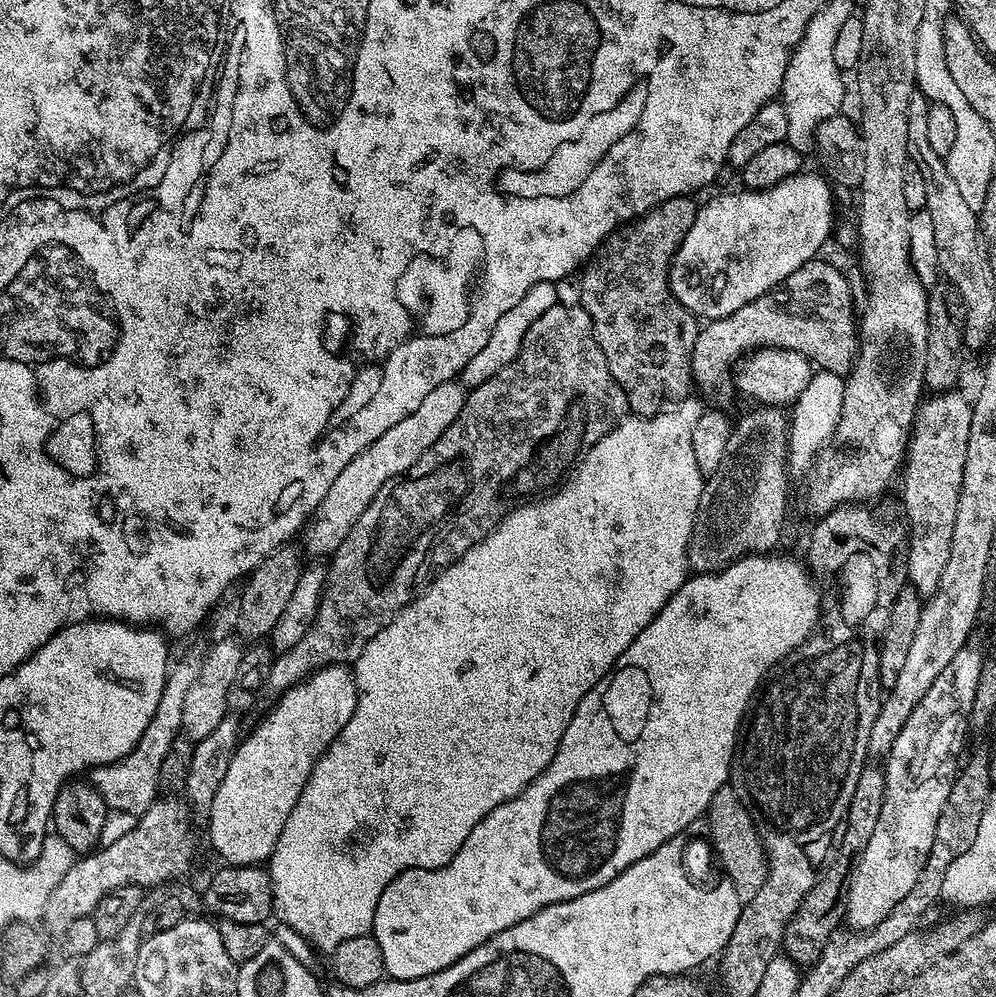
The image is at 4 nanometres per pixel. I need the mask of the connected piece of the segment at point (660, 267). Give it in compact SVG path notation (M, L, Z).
M691 195L675 196L657 204L643 216L619 227L583 265L578 303L590 314L598 346L610 366L610 374L622 386L629 409L637 416L657 416L665 408L689 399L693 391L692 351L698 331L697 317L672 296L668 272L680 243L694 225L698 209Z

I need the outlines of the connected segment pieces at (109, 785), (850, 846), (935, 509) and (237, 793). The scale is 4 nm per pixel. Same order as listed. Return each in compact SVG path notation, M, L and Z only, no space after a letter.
M184 656L168 669L166 686L162 690L162 698L158 702L158 710L154 710L154 718L150 718L150 726L146 726L146 734L138 738L134 750L126 754L117 764L103 764L91 769L90 783L96 787L98 794L108 804L113 813L124 813L141 817L144 811L158 798L160 787L160 771L166 754L170 754L172 743L182 732L182 706L186 703L186 694L190 686L194 686L194 678L198 678L202 660L197 656Z
M866 766L858 778L854 794L850 798L848 818L844 822L844 837L840 843L839 853L830 862L830 867L817 880L816 885L806 894L806 898L798 906L794 918L784 931L783 955L787 956L797 966L811 966L822 954L822 946L831 938L842 924L841 904L848 881L855 868L857 860L870 843L874 834L874 826L878 823L878 814L882 812L882 798L885 794L883 771L877 767Z
M949 390L929 395L916 409L916 417L912 421L906 459L902 465L902 480L904 476L904 512L908 515L906 519L906 543L908 545L908 582L919 584L923 588L921 597L927 598L938 590L938 582L942 582L942 570L946 570L946 562L950 559L950 538L954 532L954 517L958 515L958 494L962 490L962 470L966 466L966 442L970 438L970 418L972 417L972 405L969 397L964 397L960 390Z
M332 664L279 693L278 700L280 704L274 705L265 714L264 721L236 745L234 758L230 758L230 770L226 770L226 778L222 778L222 786L218 786L218 794L214 794L212 807L206 813L212 848L228 866L260 866L271 857L278 834L282 834L282 826L286 826L286 818L290 818L290 810L294 810L314 766L320 761L324 749L332 745L354 714L356 677L351 667Z

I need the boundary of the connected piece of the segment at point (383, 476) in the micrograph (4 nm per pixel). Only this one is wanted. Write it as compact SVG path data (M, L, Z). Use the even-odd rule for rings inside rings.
M448 380L442 386L430 390L422 406L418 406L418 410L414 410L410 418L402 418L402 422L390 426L390 430L386 430L382 438L370 442L370 446L366 446L362 454L350 458L350 462L346 462L346 467L342 469L342 474L338 474L330 490L326 490L326 498L322 498L322 502L303 529L303 551L307 555L309 552L310 555L316 556L312 558L331 557L332 553L338 550L338 546L342 546L346 534L354 530L354 522L358 522L358 518L366 514L366 506L374 502L378 490L382 490L386 482L410 470L410 466L414 466L414 462L418 462L418 458L422 458L422 454L426 454L434 446L434 442L442 438L442 434L446 434L446 430L462 410L465 395L463 384Z

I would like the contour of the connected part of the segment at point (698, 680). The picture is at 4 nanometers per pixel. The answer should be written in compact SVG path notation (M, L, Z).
M776 555L744 556L726 565L720 572L696 574L685 580L684 585L664 603L650 626L646 626L646 630L642 630L642 634L638 634L638 638L634 638L634 642L626 646L614 667L584 695L582 702L578 702L574 718L570 718L570 726L566 726L566 734L562 734L562 742L558 742L558 750L550 766L546 766L546 770L542 770L542 774L538 774L538 778L534 778L530 786L526 786L526 790L490 810L490 814L486 814L482 822L478 822L478 826L470 830L470 838L466 838L462 850L458 850L458 854L449 864L441 868L408 868L394 877L386 890L382 890L371 935L382 946L384 971L391 979L426 978L430 974L446 970L494 934L538 914L546 906L554 906L558 902L590 894L590 890L598 890L598 886L606 886L606 882L618 878L622 870L634 866L634 862L646 858L654 850L658 850L658 846L670 842L670 838L689 831L707 813L714 794L718 794L718 790L729 783L732 758L736 755L736 745L746 713L765 676L793 648L805 644L809 636L817 631L822 620L820 588L815 584L817 581L813 573L792 556Z

